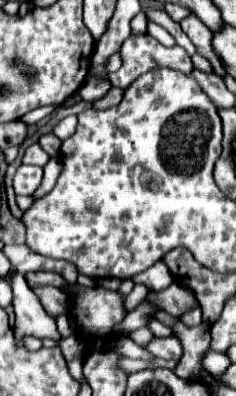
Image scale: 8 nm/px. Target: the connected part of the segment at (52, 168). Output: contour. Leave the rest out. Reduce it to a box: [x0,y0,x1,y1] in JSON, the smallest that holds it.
[33,158,63,198]

